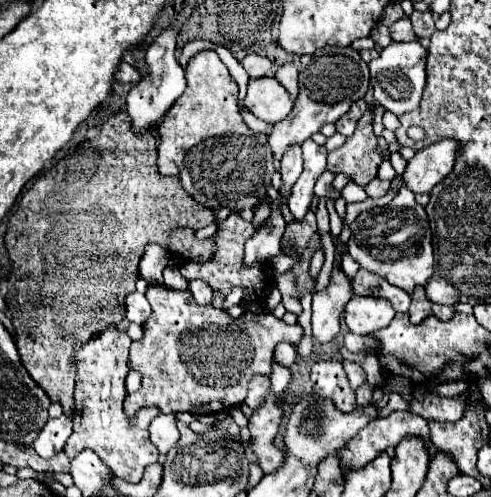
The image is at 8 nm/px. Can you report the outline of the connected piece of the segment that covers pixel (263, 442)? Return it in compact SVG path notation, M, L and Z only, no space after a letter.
M266 394L260 408L250 416L250 446L258 456L258 464L264 474L278 470L284 464L286 454L274 446L274 438L278 434L278 426L284 416L284 402L280 402L274 394Z

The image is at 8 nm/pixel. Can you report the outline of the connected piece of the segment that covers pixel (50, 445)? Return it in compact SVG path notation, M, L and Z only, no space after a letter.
M68 416L52 418L42 428L42 432L34 440L32 448L42 458L50 458L50 456L54 456L56 452L60 452L64 448L64 444L70 438L70 434L72 434L72 418L68 418Z

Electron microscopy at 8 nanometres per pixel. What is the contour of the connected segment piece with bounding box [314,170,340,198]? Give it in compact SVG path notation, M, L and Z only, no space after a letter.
M324 170L324 172L322 172L322 176L318 178L316 186L314 186L314 194L316 194L318 198L324 198L324 196L330 196L330 198L338 198L340 194L338 194L338 192L334 192L334 190L330 188L332 180L334 180L334 174L332 174L330 170Z

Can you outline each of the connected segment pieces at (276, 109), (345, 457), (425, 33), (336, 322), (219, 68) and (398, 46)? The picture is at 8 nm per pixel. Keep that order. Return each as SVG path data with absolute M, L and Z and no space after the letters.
M268 76L250 80L244 104L256 118L264 122L280 122L294 106L288 90L276 78Z
M406 410L406 412L390 412L388 416L372 420L364 426L340 452L342 468L360 468L366 462L374 460L388 446L396 446L400 438L418 434L422 438L430 438L428 424L422 416Z
M414 10L412 16L412 28L414 32L420 34L420 38L430 38L434 34L434 18L432 18L432 12L420 12L420 10Z
M336 264L330 274L330 284L324 290L316 292L312 298L314 340L330 342L340 332L340 314L352 296L352 278L346 276L340 264Z
M204 50L190 58L186 66L186 80L188 86L184 94L174 102L170 108L170 114L162 120L160 128L160 144L158 144L158 168L164 176L174 176L180 180L182 188L202 206L218 212L224 206L230 206L232 210L252 208L254 202L260 198L268 198L268 186L272 182L272 174L278 172L274 152L270 150L268 136L256 134L250 130L238 112L238 106L234 102L234 80L228 74L228 68L222 64L218 54L214 50Z
M390 42L386 48L382 48L380 56L368 62L374 100L398 116L416 110L426 90L426 58L428 52L418 42Z

